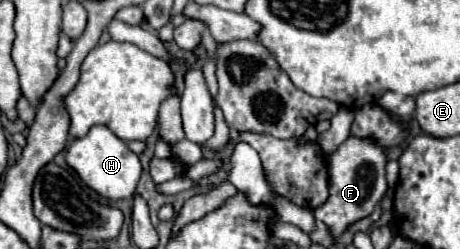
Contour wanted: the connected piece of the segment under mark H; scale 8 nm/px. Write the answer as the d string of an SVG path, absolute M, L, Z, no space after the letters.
M96 125L88 131L86 137L74 139L72 145L68 147L66 153L66 163L78 173L78 177L94 189L98 195L110 199L110 201L120 201L120 199L130 199L136 191L142 165L136 153L132 153L122 139L118 139L108 127Z

